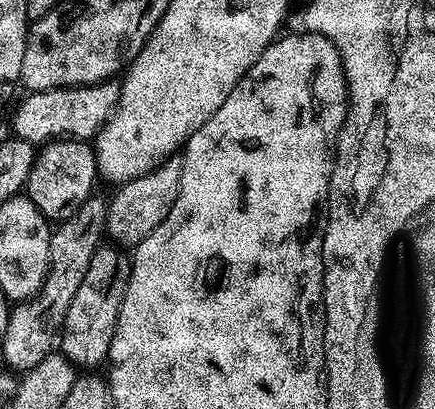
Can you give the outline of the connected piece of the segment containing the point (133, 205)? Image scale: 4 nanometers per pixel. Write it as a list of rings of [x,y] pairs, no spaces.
[[[170,158],[161,163],[160,168],[154,172],[143,174],[131,182],[120,185],[113,196],[113,201],[109,200],[105,214],[105,229],[114,245],[135,246],[155,230],[167,218],[171,206],[177,201],[177,195],[181,189],[181,162],[180,159]]]

